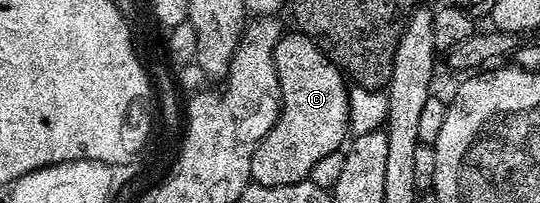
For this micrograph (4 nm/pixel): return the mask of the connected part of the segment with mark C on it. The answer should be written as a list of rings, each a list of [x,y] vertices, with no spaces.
[[[282,34],[273,54],[281,90],[281,112],[251,157],[249,178],[259,187],[306,182],[316,163],[327,153],[342,150],[345,135],[350,134],[346,76],[306,35],[292,34]]]

